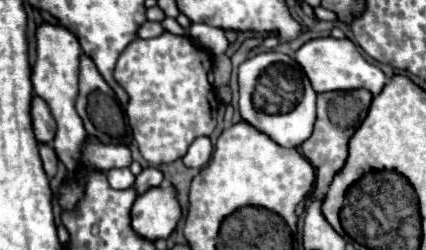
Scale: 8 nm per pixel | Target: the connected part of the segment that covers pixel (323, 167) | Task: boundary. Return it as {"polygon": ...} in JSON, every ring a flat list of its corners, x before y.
{"polygon":[[360,90,360,92,322,92,318,94,318,118,314,124,312,136,300,146,302,154,306,160,316,170,316,188,320,192,326,192,334,174,344,166,348,158,348,140,358,128,358,124,364,120,368,104,370,104,370,94]]}

